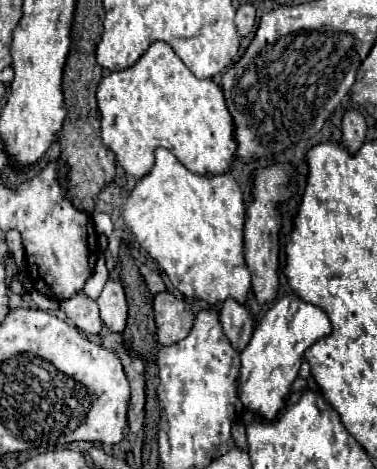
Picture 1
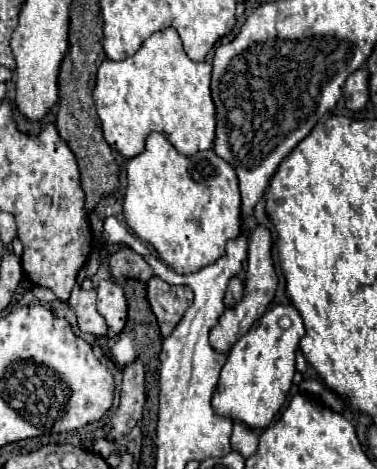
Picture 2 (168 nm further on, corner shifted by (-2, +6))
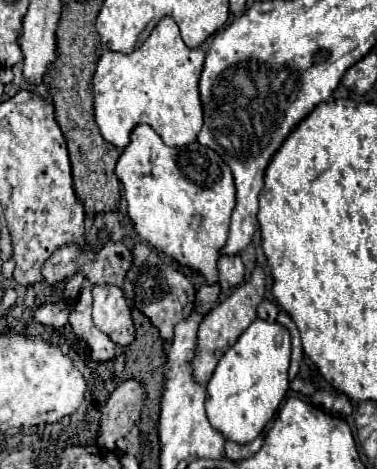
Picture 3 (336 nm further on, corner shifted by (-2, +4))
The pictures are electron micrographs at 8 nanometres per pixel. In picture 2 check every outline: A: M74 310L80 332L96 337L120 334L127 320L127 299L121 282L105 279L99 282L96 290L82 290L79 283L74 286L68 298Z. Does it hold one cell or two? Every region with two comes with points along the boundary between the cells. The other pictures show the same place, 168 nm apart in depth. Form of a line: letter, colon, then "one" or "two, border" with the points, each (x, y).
A: two, border (96, 290), (96, 311), (104, 319), (110, 331)

